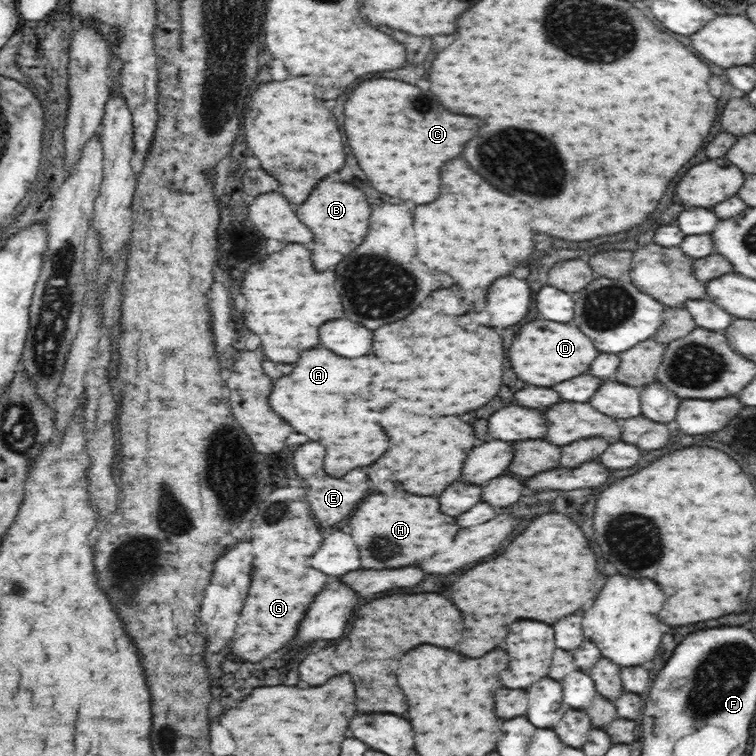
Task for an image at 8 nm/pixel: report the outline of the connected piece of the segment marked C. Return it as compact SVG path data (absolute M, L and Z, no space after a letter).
M374 78L356 86L346 100L344 116L348 144L372 186L382 194L412 200L416 204L430 204L438 198L442 164L456 158L464 150L464 144L478 132L478 126L484 124L482 120L474 120L472 116L458 116L448 112L430 90L420 90L412 84L392 78Z

